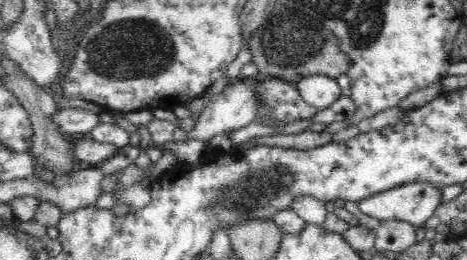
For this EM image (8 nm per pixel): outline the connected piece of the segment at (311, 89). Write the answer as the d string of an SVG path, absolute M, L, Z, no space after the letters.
M320 74L302 78L295 83L295 87L307 104L319 110L329 108L341 96L341 88L335 77Z

